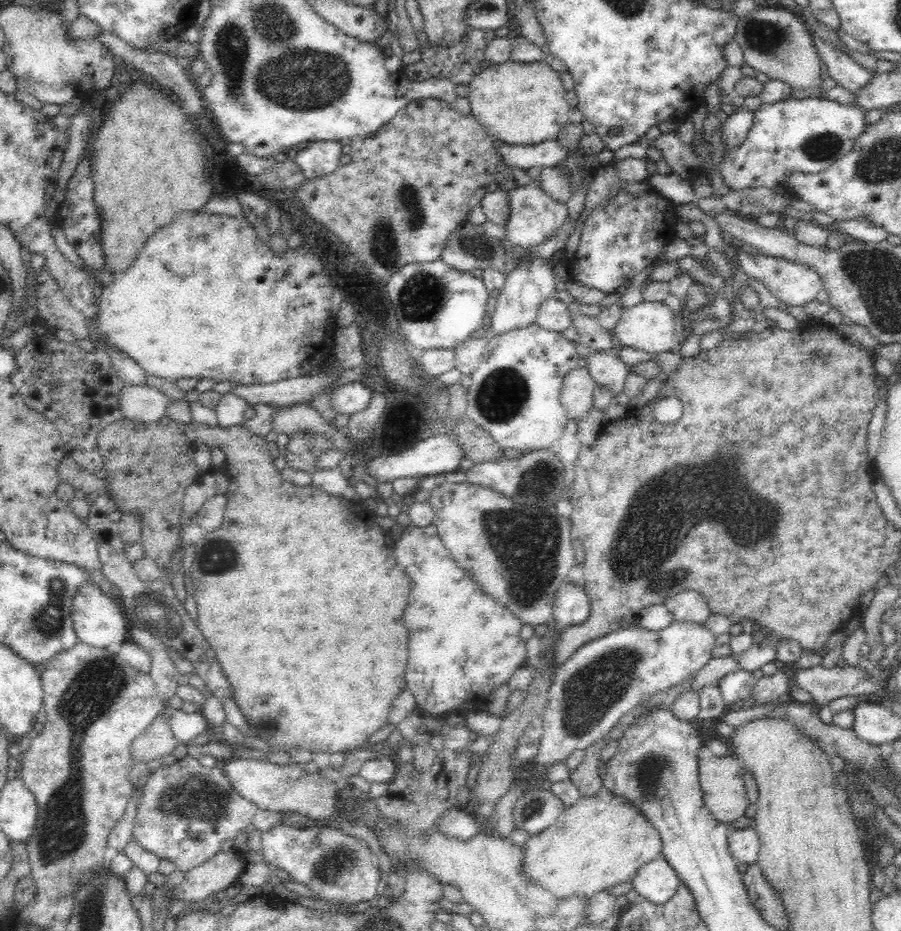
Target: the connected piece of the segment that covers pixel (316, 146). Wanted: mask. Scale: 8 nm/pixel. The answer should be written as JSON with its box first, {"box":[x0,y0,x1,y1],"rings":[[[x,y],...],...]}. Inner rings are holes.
{"box":[293,141,342,180],"rings":[[[310,141],[307,147],[294,154],[293,160],[300,166],[307,180],[334,172],[342,156],[340,141]]]}

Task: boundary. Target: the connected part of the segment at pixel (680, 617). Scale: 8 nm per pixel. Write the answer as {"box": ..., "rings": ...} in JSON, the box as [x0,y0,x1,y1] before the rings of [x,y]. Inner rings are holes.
{"box":[664,590,711,624],"rings":[[[685,590],[666,598],[664,607],[672,613],[674,621],[702,624],[711,614],[708,604],[696,590]]]}

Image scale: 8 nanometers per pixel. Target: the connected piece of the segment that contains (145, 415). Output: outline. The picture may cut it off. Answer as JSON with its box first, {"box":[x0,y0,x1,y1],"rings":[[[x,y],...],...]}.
{"box":[120,384,168,423],"rings":[[[126,384],[120,390],[120,412],[123,418],[153,423],[167,416],[168,396],[146,384]]]}

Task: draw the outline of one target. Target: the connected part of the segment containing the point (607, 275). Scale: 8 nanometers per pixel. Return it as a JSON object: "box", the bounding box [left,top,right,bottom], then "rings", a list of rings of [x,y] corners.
{"box":[567,189,678,293],"rings":[[[620,189],[614,198],[603,202],[583,222],[579,246],[567,263],[569,278],[605,293],[613,293],[658,258],[664,244],[676,238],[678,222],[675,204],[653,189],[633,197]]]}

